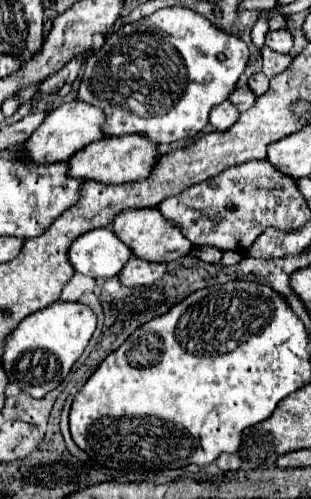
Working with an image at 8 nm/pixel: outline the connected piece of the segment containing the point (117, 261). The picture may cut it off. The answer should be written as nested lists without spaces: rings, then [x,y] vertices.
[[[108,227],[80,235],[68,249],[74,271],[92,279],[116,277],[130,257],[130,249]]]

